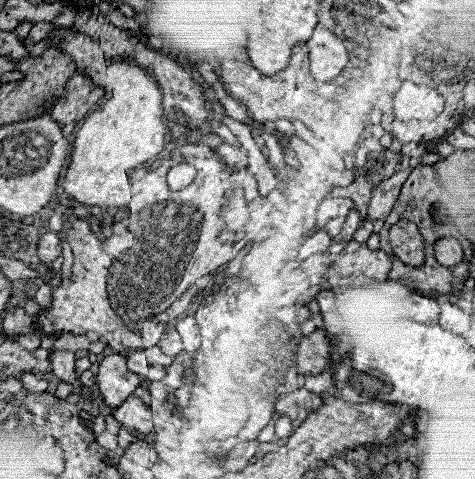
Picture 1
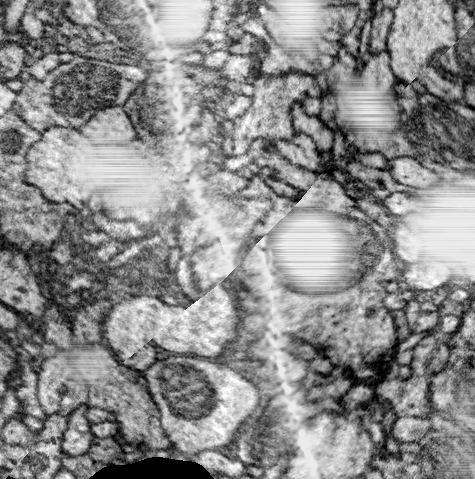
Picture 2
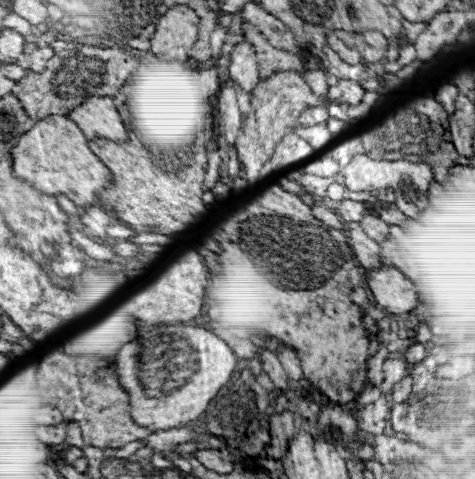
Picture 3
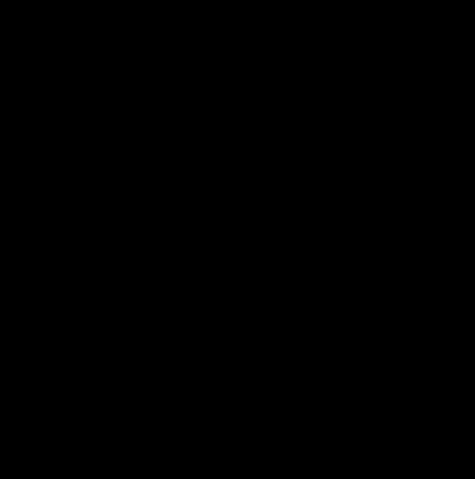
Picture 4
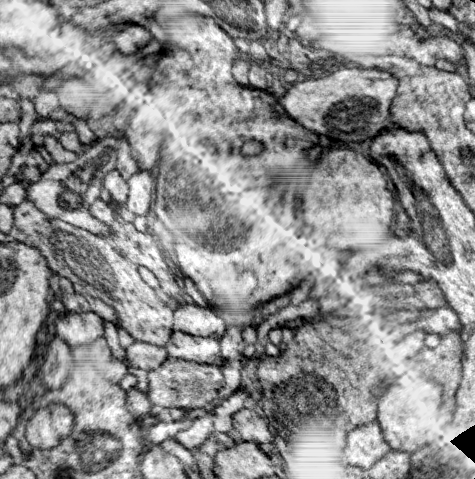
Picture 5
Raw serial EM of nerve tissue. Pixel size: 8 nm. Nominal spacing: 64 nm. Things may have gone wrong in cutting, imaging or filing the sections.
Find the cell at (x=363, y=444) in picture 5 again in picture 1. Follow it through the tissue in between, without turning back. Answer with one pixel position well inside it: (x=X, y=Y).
(x=327, y=56)

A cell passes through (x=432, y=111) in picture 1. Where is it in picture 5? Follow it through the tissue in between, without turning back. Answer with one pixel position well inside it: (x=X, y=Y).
(x=236, y=467)

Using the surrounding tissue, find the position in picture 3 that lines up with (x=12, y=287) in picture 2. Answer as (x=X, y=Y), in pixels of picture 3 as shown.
(x=26, y=302)

